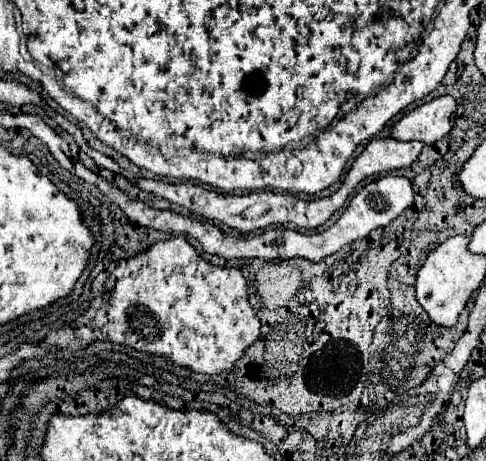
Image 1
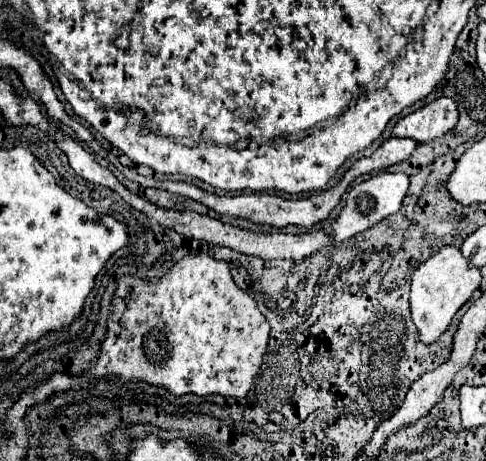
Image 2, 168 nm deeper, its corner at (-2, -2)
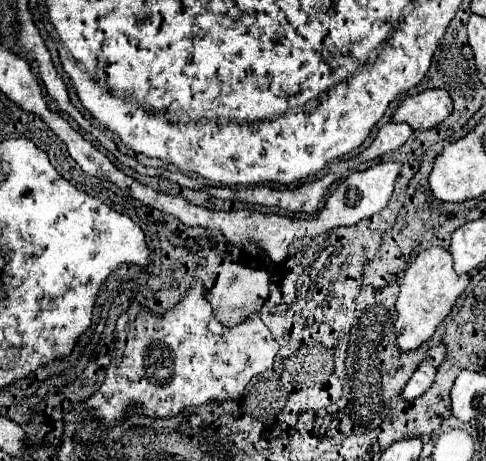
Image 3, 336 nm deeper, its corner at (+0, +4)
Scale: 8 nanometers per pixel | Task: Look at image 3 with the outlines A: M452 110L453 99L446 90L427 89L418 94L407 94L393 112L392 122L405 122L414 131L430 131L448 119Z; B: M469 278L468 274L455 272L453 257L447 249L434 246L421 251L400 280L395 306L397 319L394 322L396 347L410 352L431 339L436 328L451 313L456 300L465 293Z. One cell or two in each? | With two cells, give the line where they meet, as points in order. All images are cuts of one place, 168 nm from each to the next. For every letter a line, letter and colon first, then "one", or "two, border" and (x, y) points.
A: one
B: one

